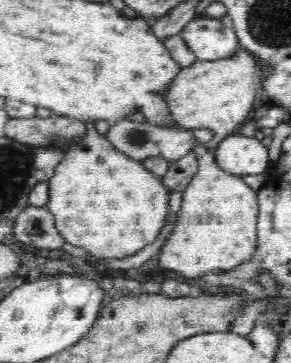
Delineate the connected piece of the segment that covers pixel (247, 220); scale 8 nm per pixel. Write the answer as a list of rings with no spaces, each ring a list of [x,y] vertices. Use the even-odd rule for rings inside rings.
[[[204,146],[193,147],[201,158],[201,167],[191,183],[183,191],[183,203],[178,212],[173,235],[167,238],[165,247],[159,251],[160,267],[181,271],[187,277],[202,277],[209,271],[223,271],[249,263],[259,249],[258,193],[243,181],[242,176],[225,171]],[[195,247],[203,253],[193,253]],[[187,255],[209,255],[209,257],[187,257]]]

